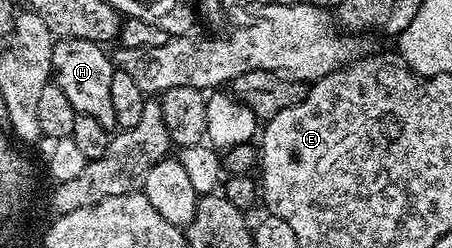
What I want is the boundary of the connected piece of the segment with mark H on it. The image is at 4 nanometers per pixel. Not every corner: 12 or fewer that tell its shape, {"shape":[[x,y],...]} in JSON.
{"shape":[[56,38],[51,78],[76,115],[115,127],[112,56]]}

